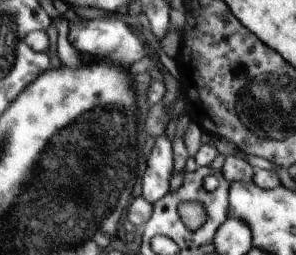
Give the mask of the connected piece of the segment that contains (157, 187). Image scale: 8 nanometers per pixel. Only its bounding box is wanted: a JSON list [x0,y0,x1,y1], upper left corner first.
[140,134,173,204]

